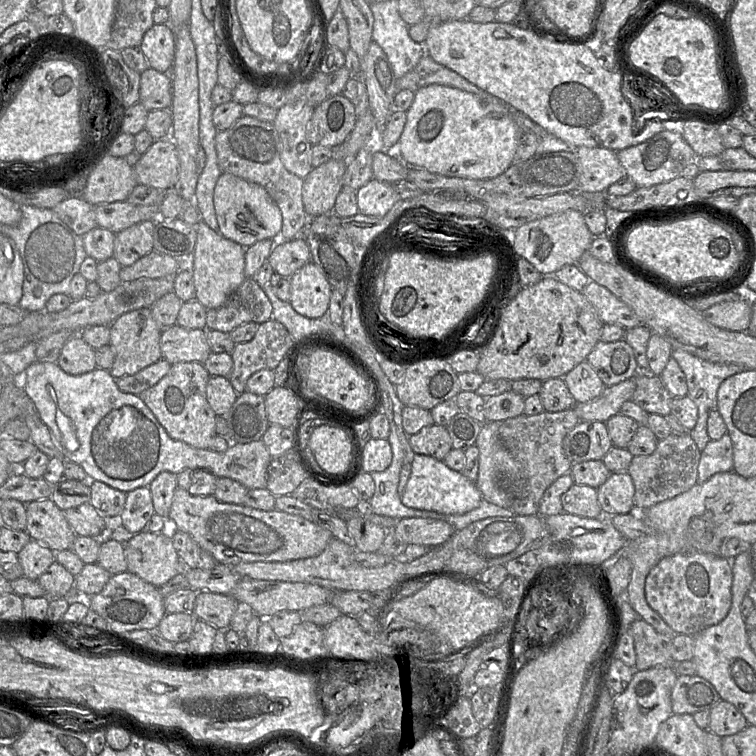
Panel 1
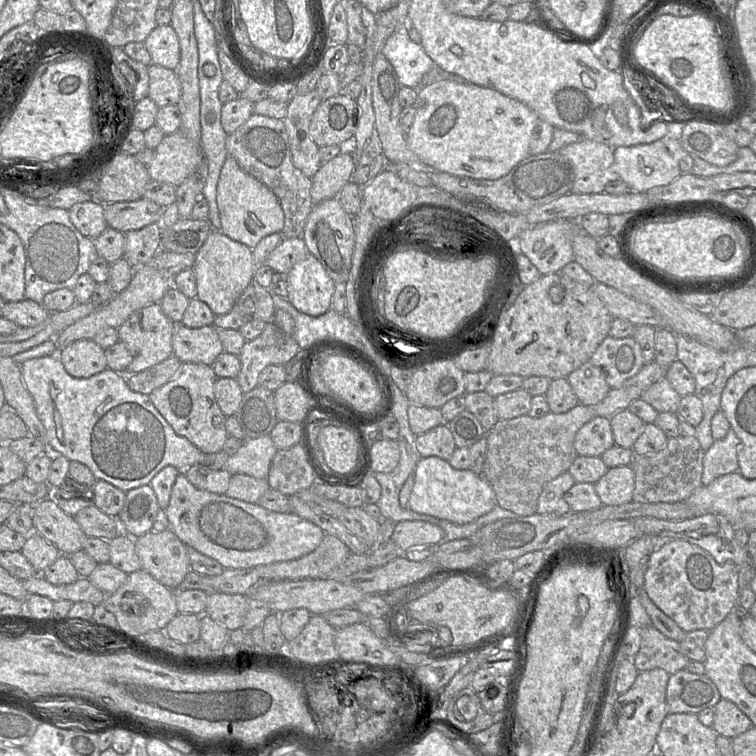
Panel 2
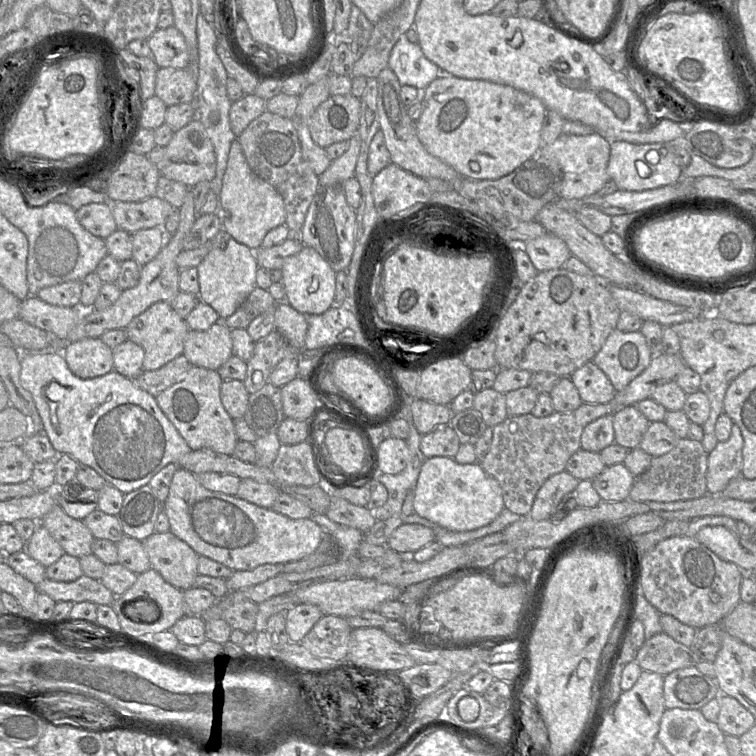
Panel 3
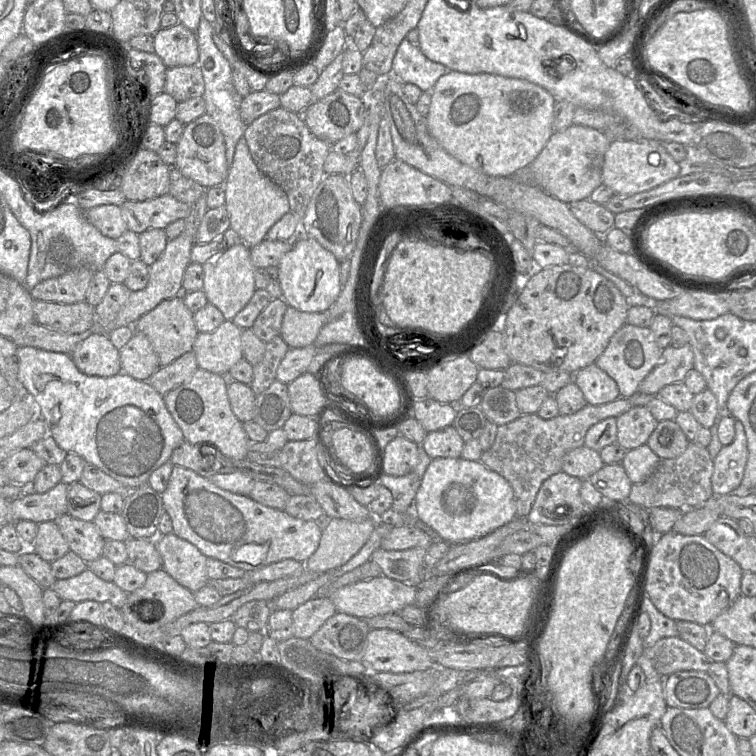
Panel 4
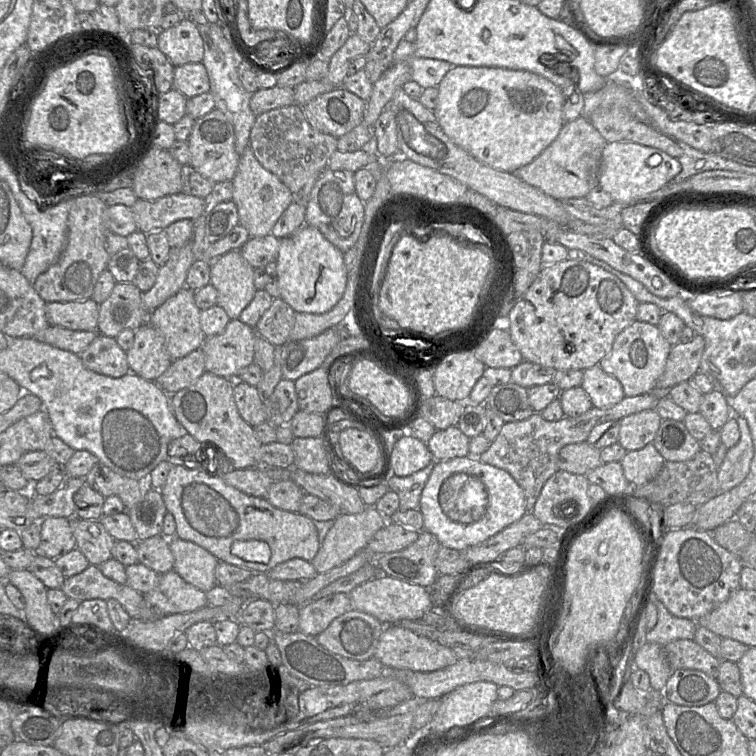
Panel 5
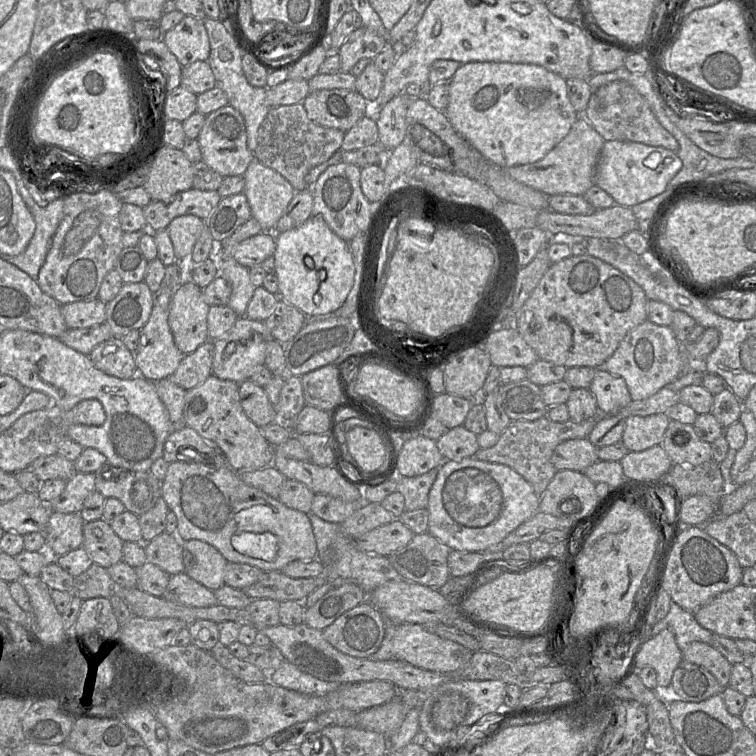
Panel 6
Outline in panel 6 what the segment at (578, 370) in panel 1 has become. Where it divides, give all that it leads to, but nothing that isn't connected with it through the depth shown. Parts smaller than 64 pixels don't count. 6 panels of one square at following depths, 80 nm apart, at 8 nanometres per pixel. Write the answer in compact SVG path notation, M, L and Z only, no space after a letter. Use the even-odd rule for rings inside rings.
M603 367L596 369L589 390L596 398L599 412L605 415L617 414L632 401L625 380Z

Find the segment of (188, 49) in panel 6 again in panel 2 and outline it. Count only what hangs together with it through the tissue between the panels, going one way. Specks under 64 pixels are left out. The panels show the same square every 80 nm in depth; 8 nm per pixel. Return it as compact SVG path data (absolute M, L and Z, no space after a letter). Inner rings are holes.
M170 24L156 26L144 41L152 64L176 70L180 61L178 36Z

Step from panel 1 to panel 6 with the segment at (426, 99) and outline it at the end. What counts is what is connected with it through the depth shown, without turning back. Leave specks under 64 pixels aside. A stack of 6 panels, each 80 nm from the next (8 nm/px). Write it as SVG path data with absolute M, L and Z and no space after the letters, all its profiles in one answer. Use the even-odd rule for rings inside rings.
M470 62L460 66L449 84L449 103L443 112L453 128L486 159L502 168L541 160L567 136L580 116L569 99L567 80L536 64Z

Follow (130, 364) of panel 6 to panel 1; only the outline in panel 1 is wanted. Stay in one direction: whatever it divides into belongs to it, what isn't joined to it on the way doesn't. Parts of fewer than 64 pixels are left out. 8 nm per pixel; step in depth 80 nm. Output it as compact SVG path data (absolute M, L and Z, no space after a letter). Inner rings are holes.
M74 334L62 347L57 363L68 374L85 374L97 368L95 349Z

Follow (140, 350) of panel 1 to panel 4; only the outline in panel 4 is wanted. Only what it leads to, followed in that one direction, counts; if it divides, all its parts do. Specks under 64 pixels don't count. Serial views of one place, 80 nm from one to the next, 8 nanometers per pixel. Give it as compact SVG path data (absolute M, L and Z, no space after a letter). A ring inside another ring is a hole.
M182 295L162 301L153 310L139 318L133 325L135 332L148 337L159 358L160 367L167 366L185 353L193 350L199 331L194 313L185 305Z

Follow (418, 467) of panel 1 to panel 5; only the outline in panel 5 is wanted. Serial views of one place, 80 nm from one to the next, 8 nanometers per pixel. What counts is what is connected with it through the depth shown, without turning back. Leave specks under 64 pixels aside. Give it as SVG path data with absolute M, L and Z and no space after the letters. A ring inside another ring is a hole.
M471 455L436 461L422 490L419 509L424 529L434 534L441 546L457 550L485 541L527 513L523 489L512 475Z

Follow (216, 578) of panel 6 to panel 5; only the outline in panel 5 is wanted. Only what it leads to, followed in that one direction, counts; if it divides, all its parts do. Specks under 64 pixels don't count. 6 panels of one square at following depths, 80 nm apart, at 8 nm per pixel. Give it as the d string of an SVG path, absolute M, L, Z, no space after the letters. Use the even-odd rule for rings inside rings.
M168 538L174 557L173 570L186 582L203 592L210 591L216 583L215 569L219 560L199 545L178 538Z

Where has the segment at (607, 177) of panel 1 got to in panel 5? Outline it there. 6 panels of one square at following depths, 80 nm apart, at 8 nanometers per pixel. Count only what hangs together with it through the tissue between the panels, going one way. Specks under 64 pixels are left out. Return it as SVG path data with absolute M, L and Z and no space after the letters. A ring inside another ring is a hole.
M581 115L565 123L557 138L536 159L512 173L557 200L586 197L599 185L600 163L606 144L590 120Z

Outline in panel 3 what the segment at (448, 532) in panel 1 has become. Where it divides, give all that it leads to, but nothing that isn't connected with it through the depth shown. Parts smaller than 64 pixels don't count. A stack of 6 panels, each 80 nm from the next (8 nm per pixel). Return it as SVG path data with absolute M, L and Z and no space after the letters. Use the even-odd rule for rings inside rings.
M402 523L392 532L386 546L404 556L409 556L434 540L435 534L432 529L421 524Z

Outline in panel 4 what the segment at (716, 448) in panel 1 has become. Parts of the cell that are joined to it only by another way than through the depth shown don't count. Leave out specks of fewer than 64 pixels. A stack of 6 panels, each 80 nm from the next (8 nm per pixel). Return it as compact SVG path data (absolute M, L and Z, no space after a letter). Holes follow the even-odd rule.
M735 420L735 436L731 444L722 446L713 459L711 486L714 495L725 495L739 491L747 458L747 438L744 426Z

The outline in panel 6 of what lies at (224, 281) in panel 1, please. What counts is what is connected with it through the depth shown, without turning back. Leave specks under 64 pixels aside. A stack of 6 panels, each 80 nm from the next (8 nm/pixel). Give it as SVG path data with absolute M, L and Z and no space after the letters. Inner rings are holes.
M219 259L219 266L220 274L218 276L223 276L230 283L232 289L228 306L238 316L245 316L256 288L250 280L249 268L242 266L234 259Z

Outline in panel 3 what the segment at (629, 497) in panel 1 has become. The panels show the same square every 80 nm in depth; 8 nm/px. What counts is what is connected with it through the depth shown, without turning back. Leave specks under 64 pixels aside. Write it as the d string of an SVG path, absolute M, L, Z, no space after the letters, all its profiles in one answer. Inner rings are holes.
M623 463L605 466L605 468L592 479L596 492L603 501L619 502L629 498L629 492L635 477Z

